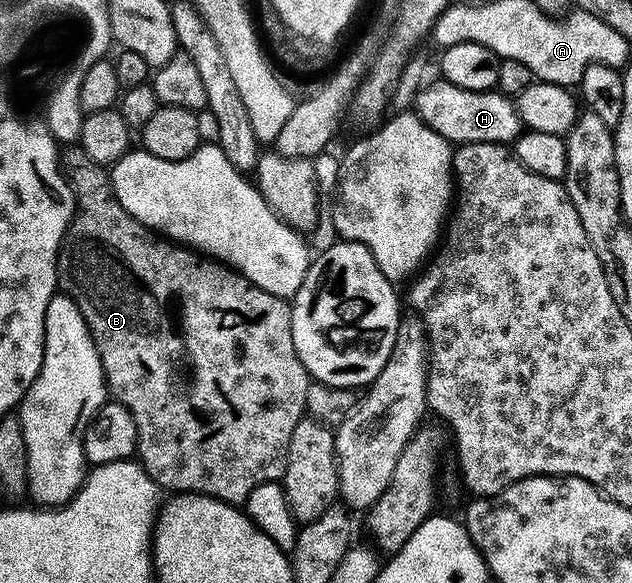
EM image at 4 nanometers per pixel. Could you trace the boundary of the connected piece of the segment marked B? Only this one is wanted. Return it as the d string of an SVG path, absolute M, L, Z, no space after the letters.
M82 163L69 172L75 193L75 213L71 215L71 225L67 227L63 247L59 250L57 284L81 310L89 326L107 379L108 393L114 403L124 404L129 414L133 414L133 422L137 426L138 463L143 465L152 482L158 484L160 489L167 491L168 488L168 493L196 492L223 500L226 504L246 505L249 494L253 494L256 486L282 481L287 465L289 438L293 438L293 426L304 419L307 410L305 394L313 381L307 375L301 358L297 358L297 350L293 346L291 305L284 297L261 290L261 286L249 282L226 264L174 243L137 222L137 218L130 216L115 200L108 169L101 164Z

